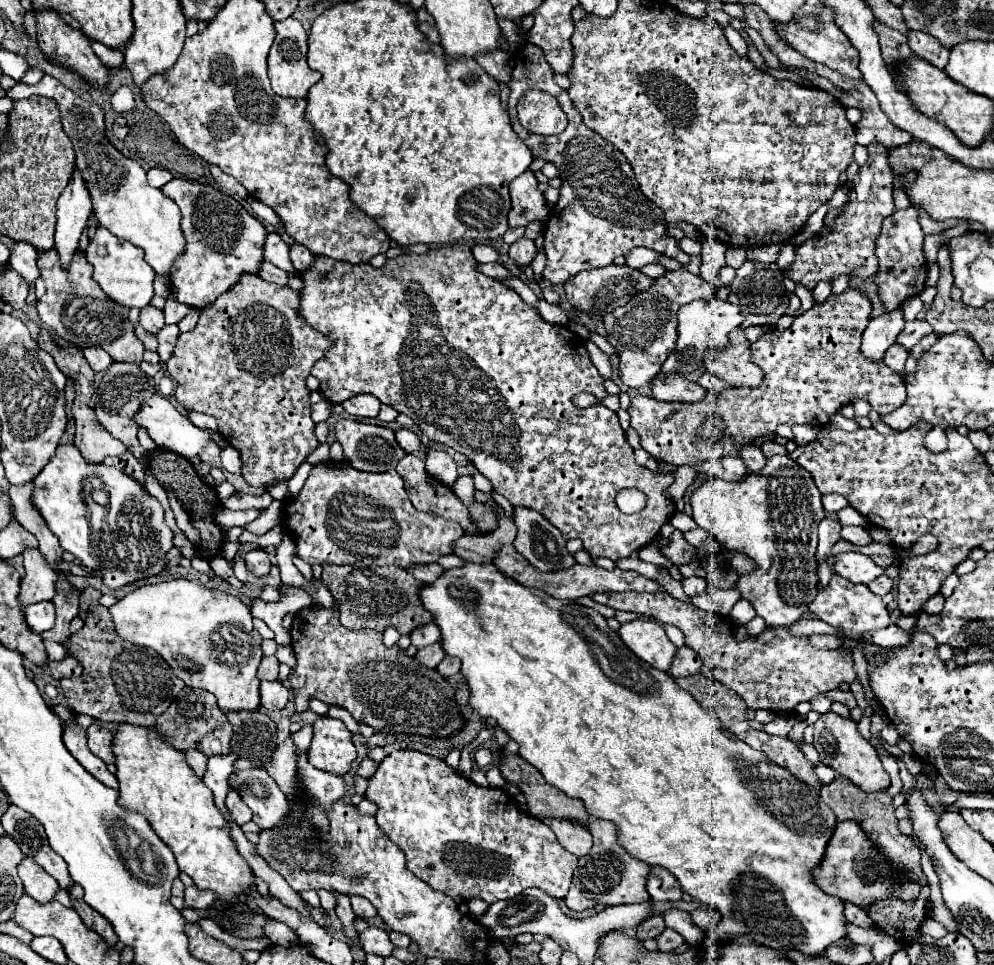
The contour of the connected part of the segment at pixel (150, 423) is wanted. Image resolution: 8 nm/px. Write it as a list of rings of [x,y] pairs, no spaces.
[[[154,395],[152,399],[148,399],[142,405],[142,409],[138,411],[136,423],[148,429],[150,437],[154,439],[154,443],[158,447],[164,447],[164,449],[174,451],[174,453],[178,453],[182,457],[188,457],[188,459],[196,457],[200,453],[200,449],[204,449],[208,443],[214,443],[214,437],[218,435],[212,429],[200,429],[200,427],[196,427],[182,411],[178,411],[176,407],[172,407],[170,399],[164,397],[164,395]]]

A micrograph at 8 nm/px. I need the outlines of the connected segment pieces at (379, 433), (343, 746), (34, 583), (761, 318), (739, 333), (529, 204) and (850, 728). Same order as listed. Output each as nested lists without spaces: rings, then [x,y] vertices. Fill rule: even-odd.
[[[338,419],[338,423],[334,425],[334,435],[344,449],[344,459],[358,471],[372,471],[372,473],[390,471],[404,457],[404,451],[396,443],[394,431],[390,427],[360,423],[356,419]]]
[[[318,717],[314,721],[314,737],[308,749],[308,761],[322,771],[344,775],[356,759],[352,733],[340,719]]]
[[[24,549],[22,557],[24,557],[26,577],[20,583],[18,603],[24,611],[28,605],[40,603],[44,599],[52,599],[56,595],[54,591],[56,573],[44,563],[44,557],[38,549]]]
[[[744,261],[736,269],[736,277],[730,285],[728,301],[732,301],[738,309],[744,309],[748,325],[776,325],[776,321],[790,307],[788,295],[782,283],[782,271],[774,263],[770,263],[766,269],[766,263],[760,263],[760,261]]]
[[[734,329],[730,333],[730,345],[724,351],[708,349],[706,369],[732,387],[756,387],[764,381],[764,371],[752,363],[750,341],[746,339],[744,329]]]
[[[530,169],[510,183],[510,197],[512,209],[508,213],[508,225],[512,229],[528,225],[530,221],[546,221],[546,201]]]
[[[832,711],[824,713],[814,723],[814,749],[820,753],[822,763],[834,767],[836,773],[850,779],[856,787],[860,787],[866,793],[882,791],[890,785],[890,775],[882,767],[882,761],[876,753],[876,749],[858,733],[858,723],[850,717],[840,717]]]

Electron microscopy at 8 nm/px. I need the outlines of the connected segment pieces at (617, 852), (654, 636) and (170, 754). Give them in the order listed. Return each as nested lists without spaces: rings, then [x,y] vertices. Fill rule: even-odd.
[[[592,819],[588,823],[588,829],[594,837],[594,847],[586,857],[578,859],[576,873],[572,877],[572,885],[568,895],[564,897],[566,905],[572,911],[582,911],[590,909],[596,903],[602,905],[626,905],[626,903],[642,903],[648,901],[648,891],[646,891],[646,879],[652,867],[640,859],[634,859],[628,855],[628,851],[618,845],[618,833],[616,827],[610,821],[602,819]]]
[[[630,621],[618,629],[622,641],[646,663],[660,671],[668,671],[676,645],[668,639],[664,627],[658,621]]]
[[[124,723],[118,727],[114,735],[114,753],[116,753],[116,767],[118,767],[116,777],[120,781],[120,791],[118,791],[120,805],[130,813],[140,813],[146,817],[154,833],[172,849],[180,871],[192,877],[198,889],[214,891],[224,901],[232,901],[232,897],[244,895],[244,889],[248,889],[248,885],[256,889],[254,873],[250,865],[244,861],[244,857],[240,857],[236,843],[230,839],[228,821],[222,817],[220,809],[216,809],[216,803],[212,801],[212,791],[188,767],[182,751],[162,741],[154,727],[138,727],[138,725]]]

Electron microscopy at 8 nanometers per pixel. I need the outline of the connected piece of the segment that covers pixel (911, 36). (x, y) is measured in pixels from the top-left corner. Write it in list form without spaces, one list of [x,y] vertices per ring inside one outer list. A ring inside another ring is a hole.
[[[908,31],[906,37],[910,43],[910,49],[918,57],[926,59],[928,63],[936,65],[938,69],[944,69],[944,65],[948,63],[948,49],[940,47],[936,37],[928,37],[928,33],[916,33],[916,31]]]

